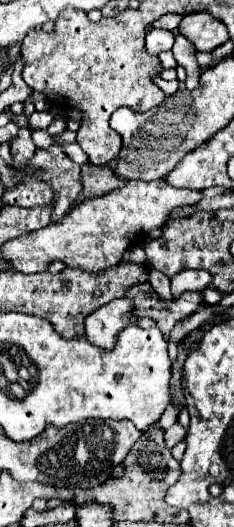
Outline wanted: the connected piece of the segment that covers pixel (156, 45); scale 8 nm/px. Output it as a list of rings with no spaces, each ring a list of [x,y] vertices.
[[[149,29],[145,35],[145,49],[149,55],[159,55],[173,47],[173,33],[165,29]]]

